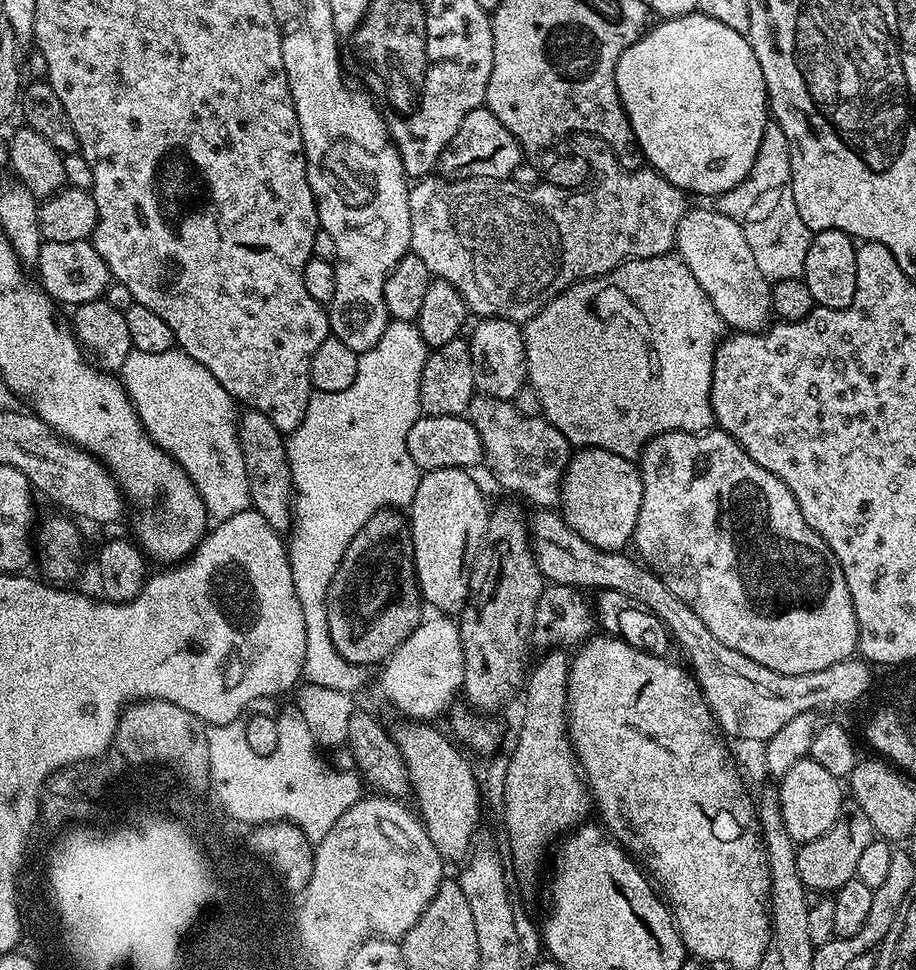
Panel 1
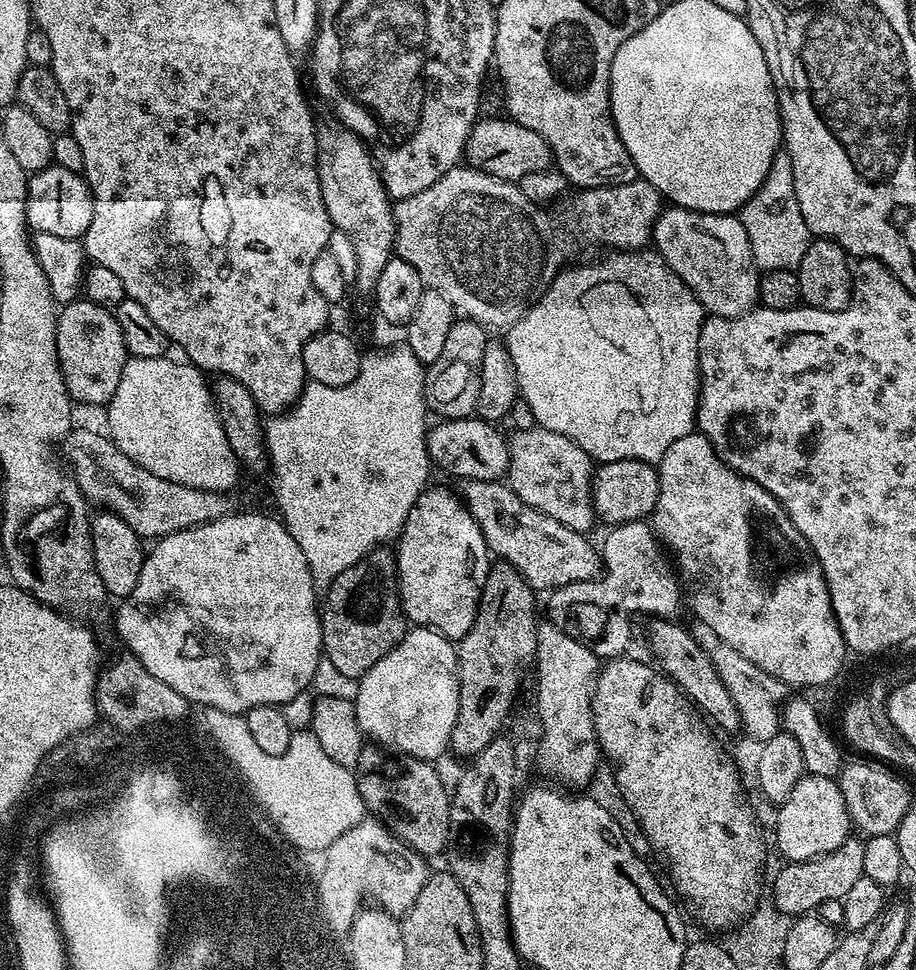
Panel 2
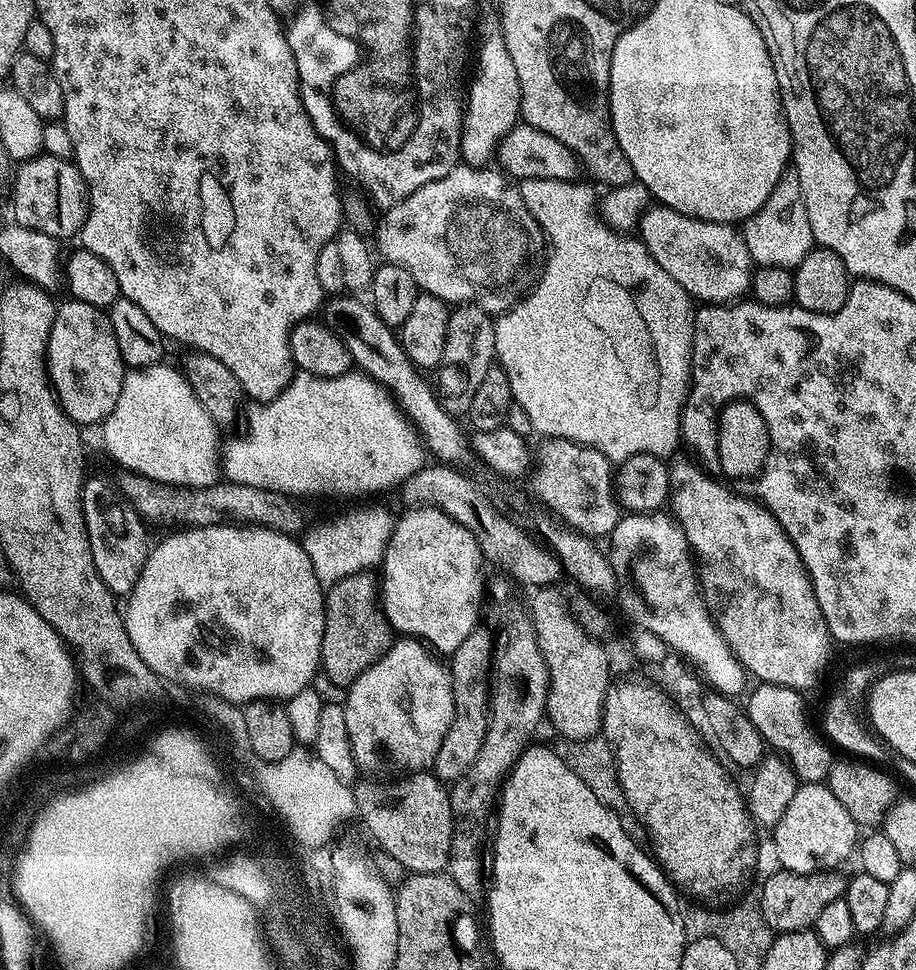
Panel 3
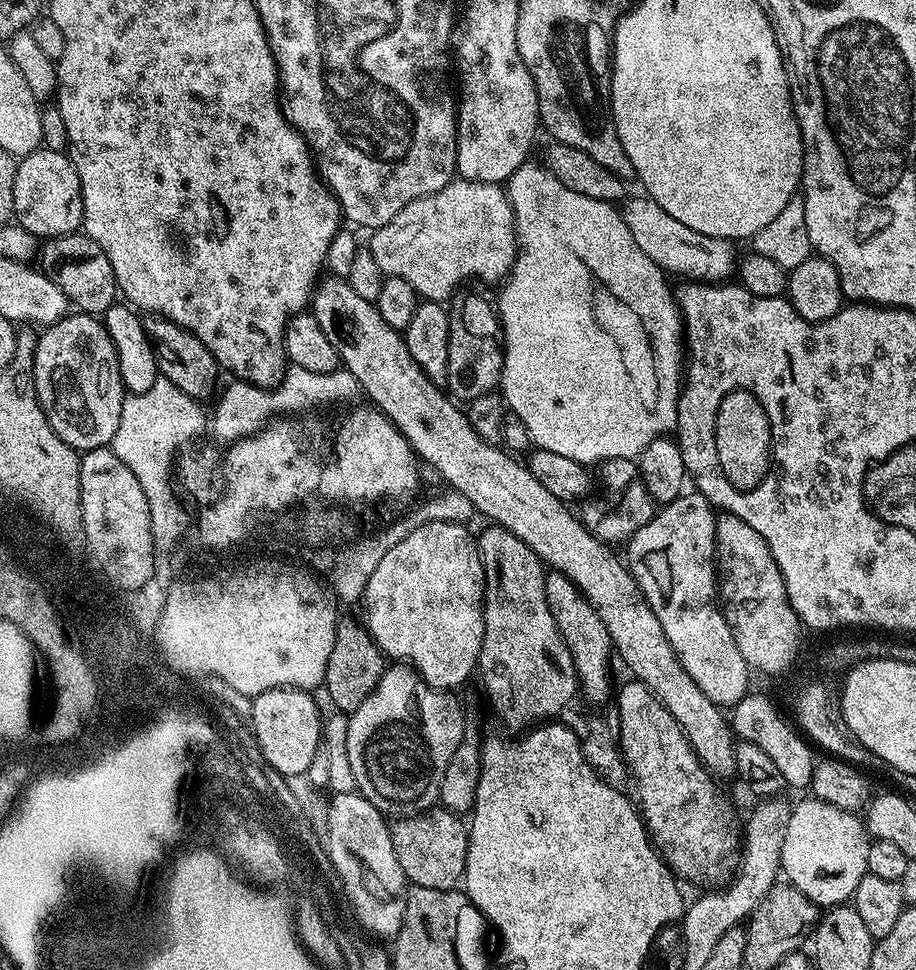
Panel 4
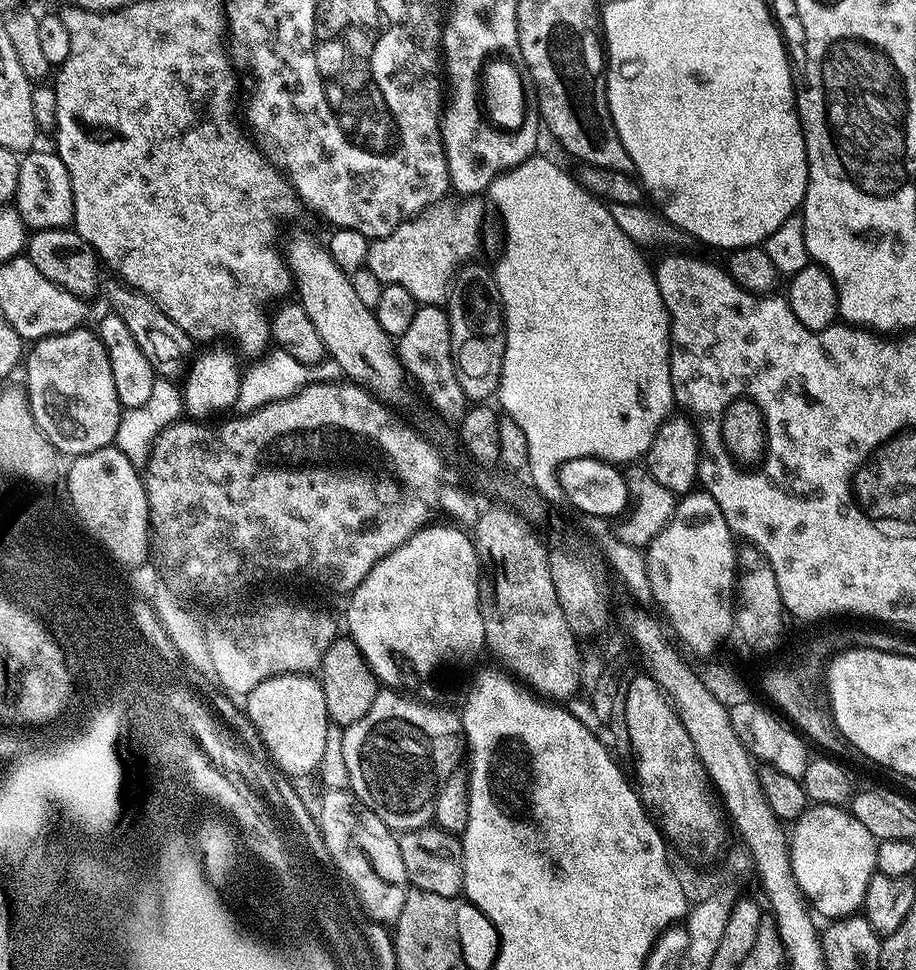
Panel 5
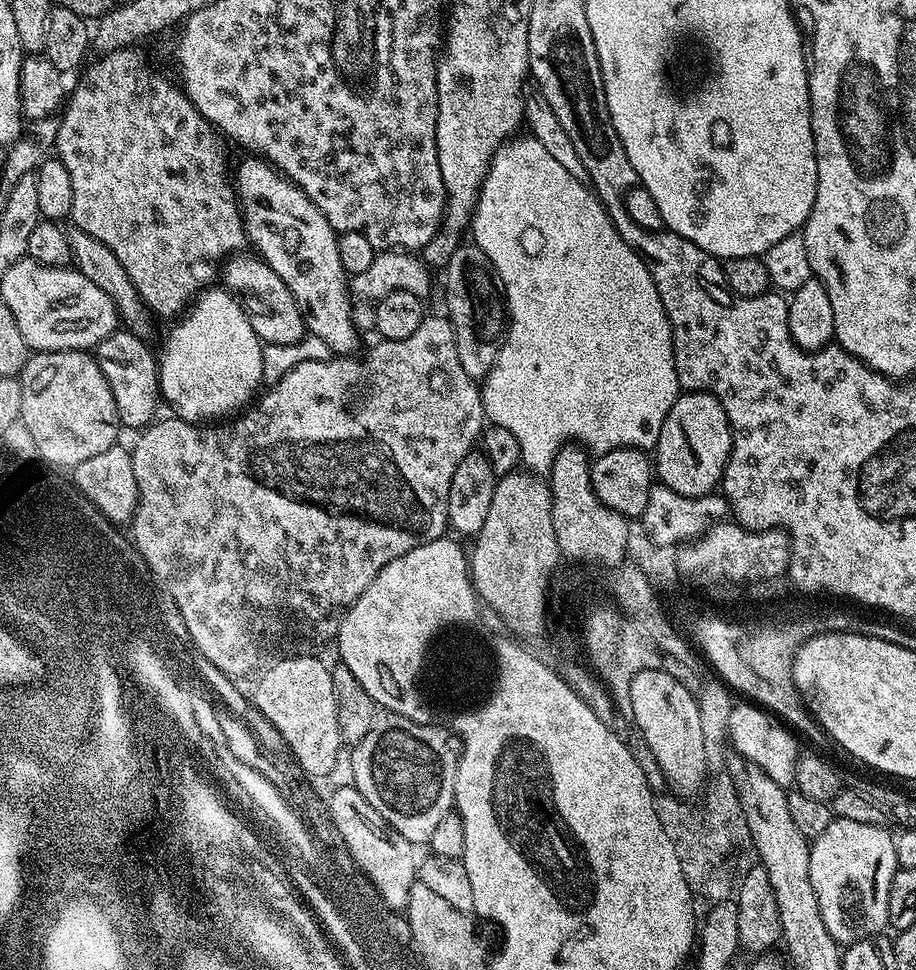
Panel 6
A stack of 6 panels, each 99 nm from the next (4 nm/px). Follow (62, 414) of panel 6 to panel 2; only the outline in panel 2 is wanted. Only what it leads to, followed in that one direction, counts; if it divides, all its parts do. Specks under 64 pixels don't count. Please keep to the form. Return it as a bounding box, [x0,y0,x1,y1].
[56,298,130,405]

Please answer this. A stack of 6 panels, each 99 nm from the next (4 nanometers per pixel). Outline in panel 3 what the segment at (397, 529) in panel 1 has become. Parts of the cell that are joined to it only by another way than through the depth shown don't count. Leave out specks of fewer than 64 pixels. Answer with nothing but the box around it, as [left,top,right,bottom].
[320,572,393,690]

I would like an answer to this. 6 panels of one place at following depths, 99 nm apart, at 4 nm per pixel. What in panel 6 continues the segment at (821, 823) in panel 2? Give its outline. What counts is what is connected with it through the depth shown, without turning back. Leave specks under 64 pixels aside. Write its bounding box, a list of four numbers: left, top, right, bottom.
[810,818,897,946]

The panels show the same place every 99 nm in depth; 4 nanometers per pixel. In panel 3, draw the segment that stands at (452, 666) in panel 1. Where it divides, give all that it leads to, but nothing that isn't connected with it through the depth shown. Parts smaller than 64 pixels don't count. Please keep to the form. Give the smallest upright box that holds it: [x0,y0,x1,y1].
[343,638,454,778]

